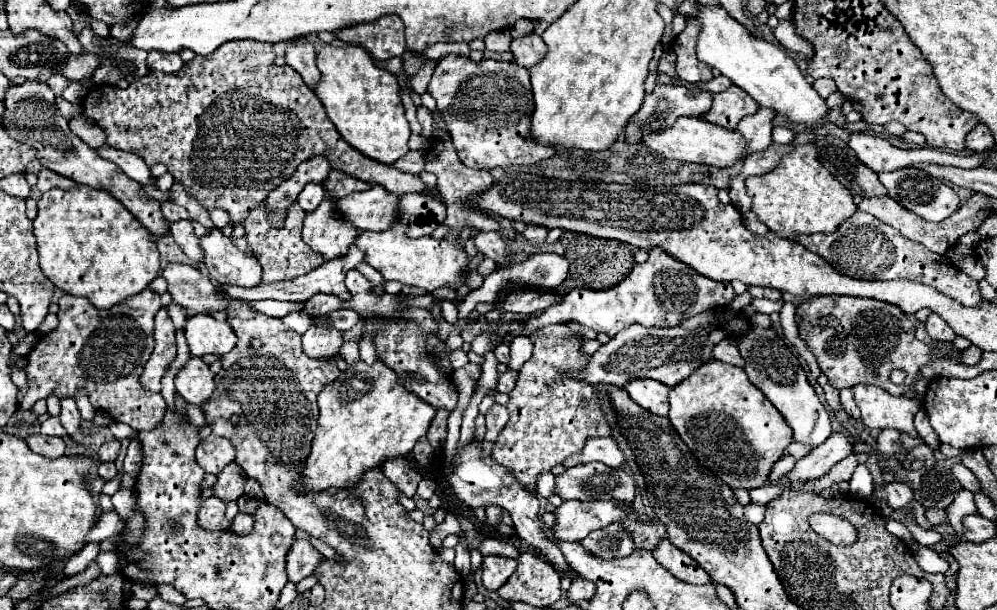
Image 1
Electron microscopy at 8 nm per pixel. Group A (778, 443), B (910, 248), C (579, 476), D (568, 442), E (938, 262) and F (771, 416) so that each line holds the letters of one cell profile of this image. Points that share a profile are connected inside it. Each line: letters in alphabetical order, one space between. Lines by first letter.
A F
B E
C
D

